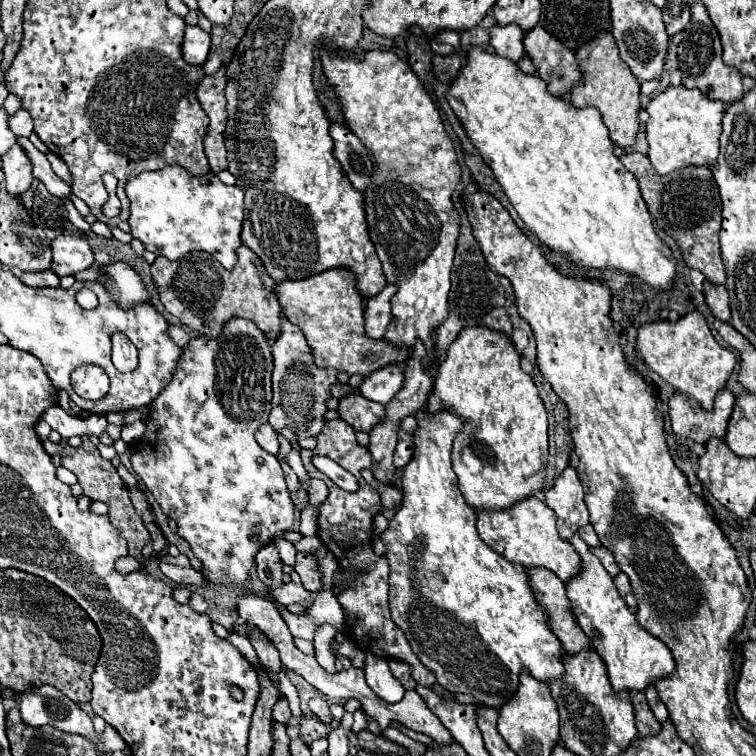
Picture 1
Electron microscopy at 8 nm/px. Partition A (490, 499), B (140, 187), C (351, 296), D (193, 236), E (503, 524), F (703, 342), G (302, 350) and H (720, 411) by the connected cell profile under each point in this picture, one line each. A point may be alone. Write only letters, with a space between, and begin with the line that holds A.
A
B D
C
E
F
G
H

